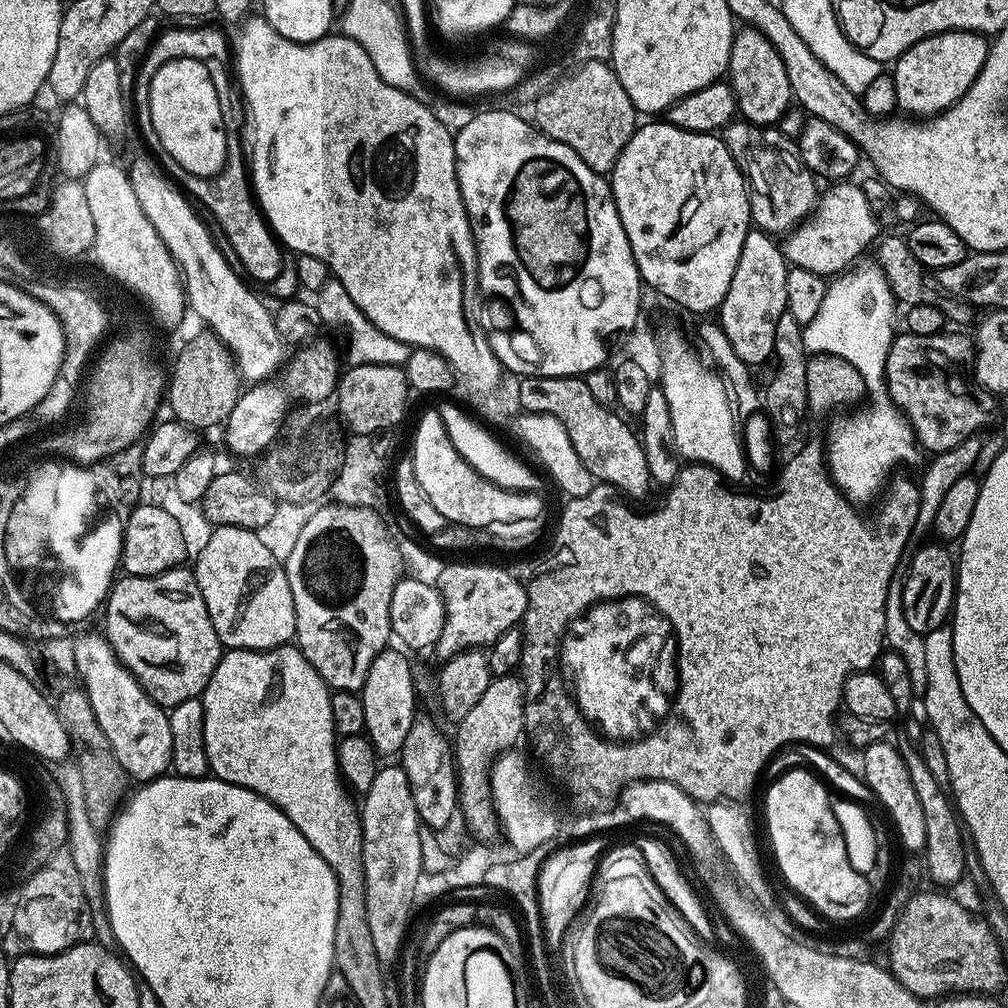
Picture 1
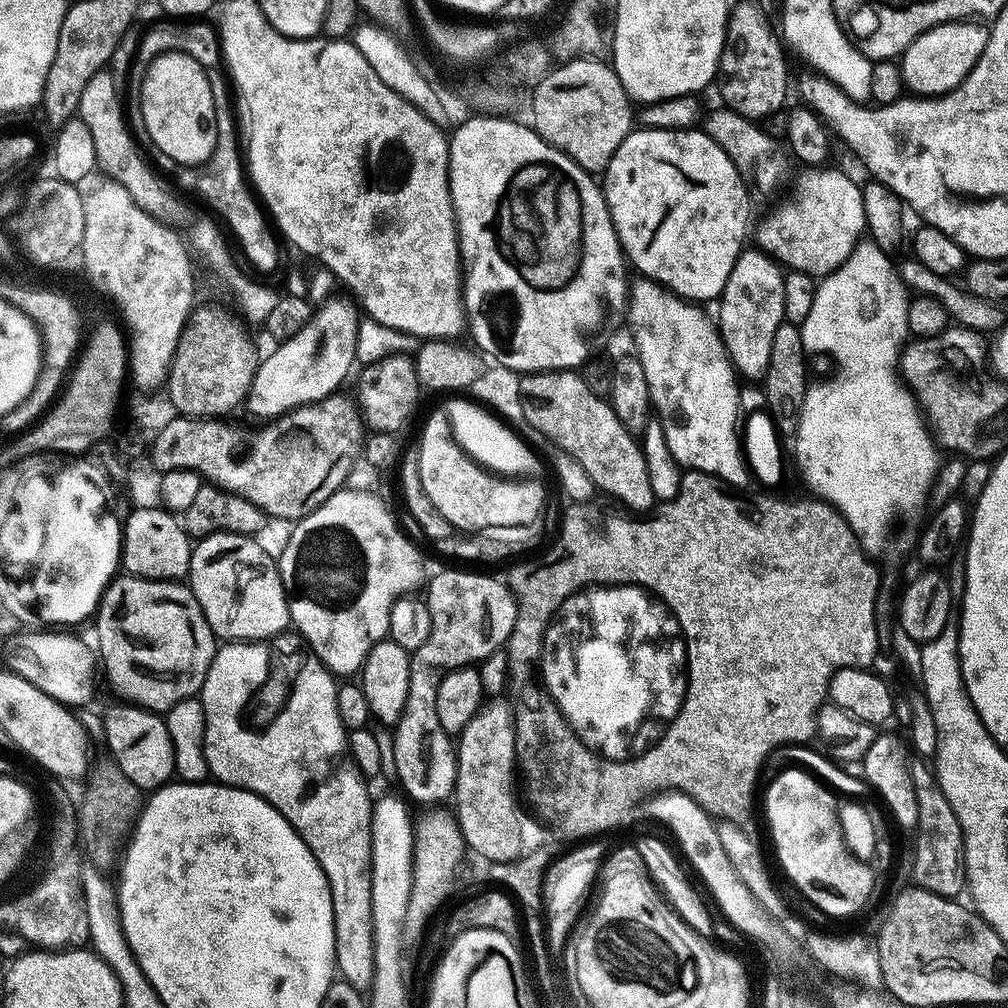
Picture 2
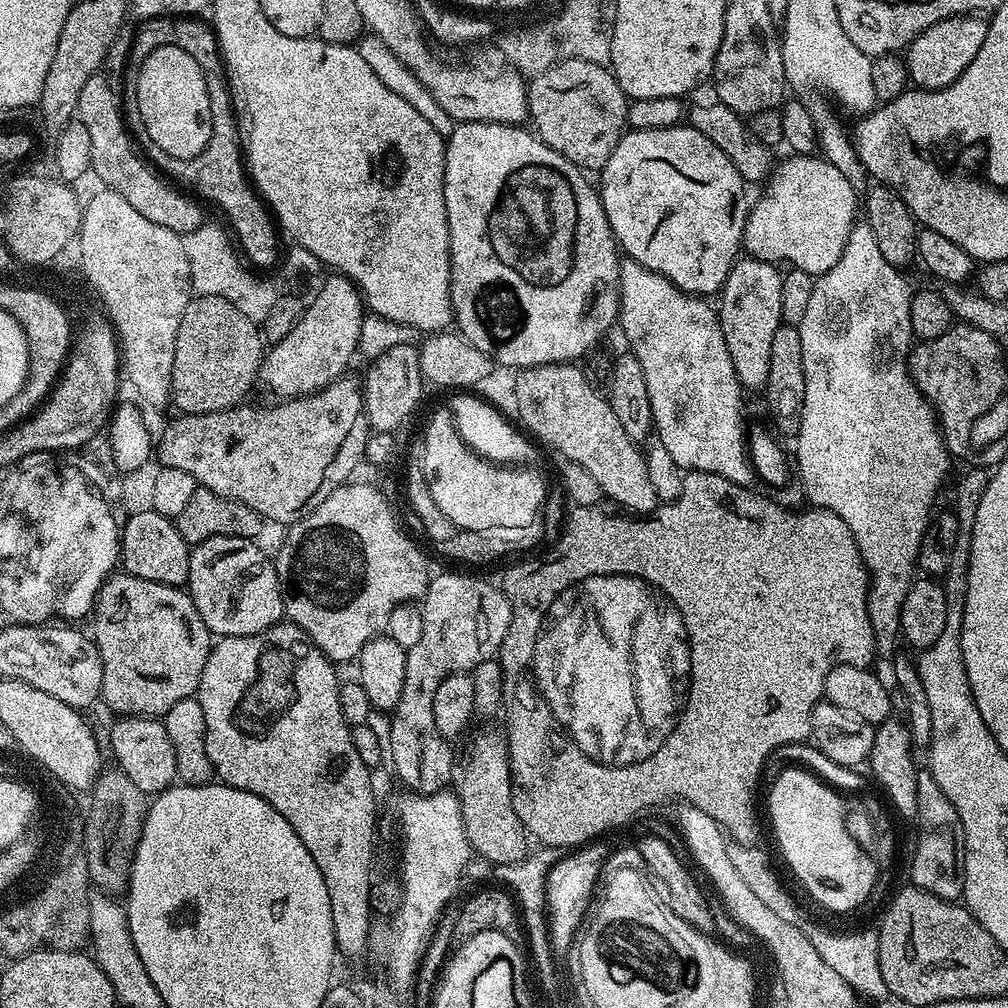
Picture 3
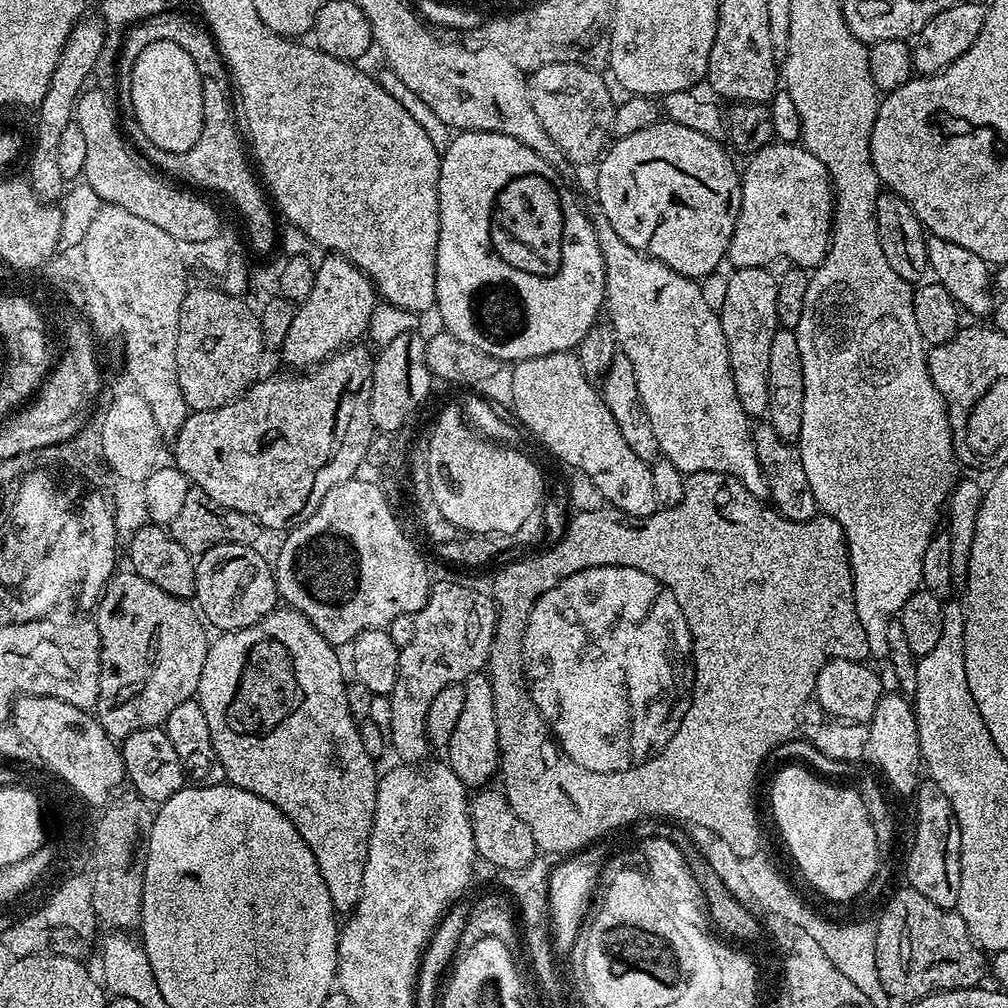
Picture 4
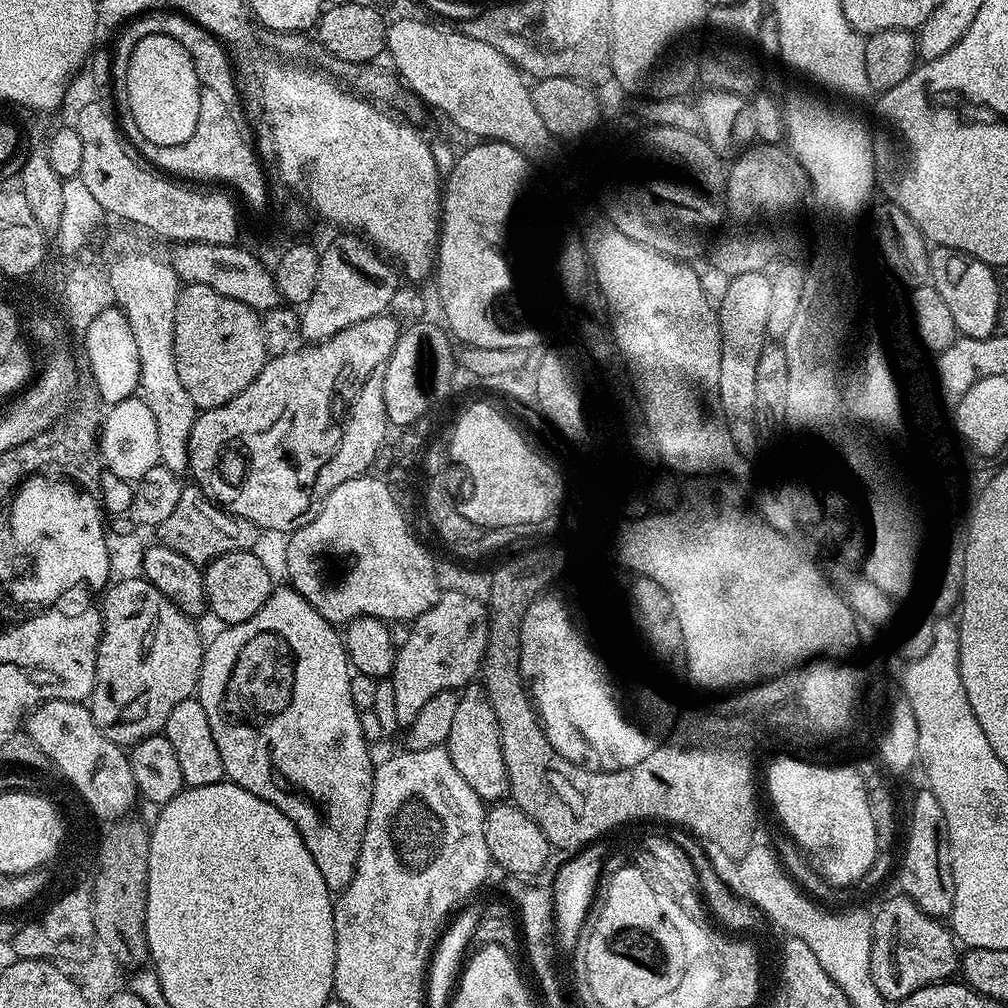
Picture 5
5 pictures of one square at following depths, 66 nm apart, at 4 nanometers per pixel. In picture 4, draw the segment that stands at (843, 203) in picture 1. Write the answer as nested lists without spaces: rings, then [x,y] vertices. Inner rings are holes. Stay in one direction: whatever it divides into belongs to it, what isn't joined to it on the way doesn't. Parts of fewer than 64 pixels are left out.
[[[773,142],[751,153],[747,160],[748,165],[742,168],[740,178],[740,209],[734,222],[734,234],[728,243],[727,263],[732,263],[733,269],[762,268],[772,266],[775,260],[784,259],[789,265],[805,270],[819,268],[832,238],[834,211],[832,179],[828,177],[824,164],[799,143]]]

